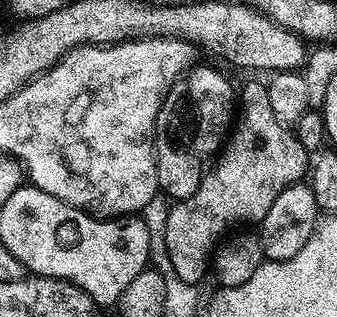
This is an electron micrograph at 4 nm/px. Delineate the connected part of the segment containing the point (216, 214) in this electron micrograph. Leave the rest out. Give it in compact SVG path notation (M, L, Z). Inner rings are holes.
M254 79L248 80L243 87L240 87L240 106L236 111L236 122L216 162L203 174L200 185L196 193L192 193L192 197L179 199L170 207L165 240L168 256L177 277L188 283L201 284L202 274L205 271L207 274L208 264L220 240L227 234L225 231L233 223L261 224L268 209L272 209L272 201L276 201L276 197L280 197L280 193L284 193L284 189L288 189L293 183L303 182L307 175L308 152L304 149L304 145L300 145L291 128L280 125L280 121L276 121L276 113L268 101L266 83L262 81L257 83Z

